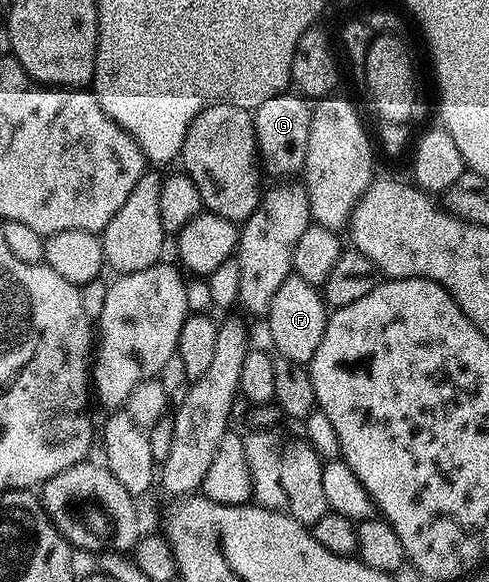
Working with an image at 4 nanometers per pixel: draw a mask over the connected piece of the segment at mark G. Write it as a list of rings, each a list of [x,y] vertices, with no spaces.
[[[283,92],[264,100],[253,110],[255,142],[263,171],[274,180],[286,180],[289,174],[302,174],[302,165],[308,152],[308,130],[310,128],[311,103],[297,92]]]

